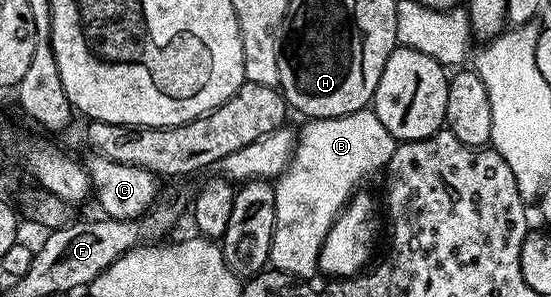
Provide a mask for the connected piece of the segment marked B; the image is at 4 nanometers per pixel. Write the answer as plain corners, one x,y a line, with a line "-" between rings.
371,108
359,109
341,117
317,117
303,123
305,125
298,129
296,149
292,152
290,163
274,181
274,239
270,243
268,260
271,268
292,277
312,279
312,276
317,276
320,268
322,243
330,227
336,222
344,206
363,186
360,184
364,177
378,172
379,169
381,172
387,167
398,142
390,135
390,131
386,131
386,127
382,127
382,119
378,119
378,115

